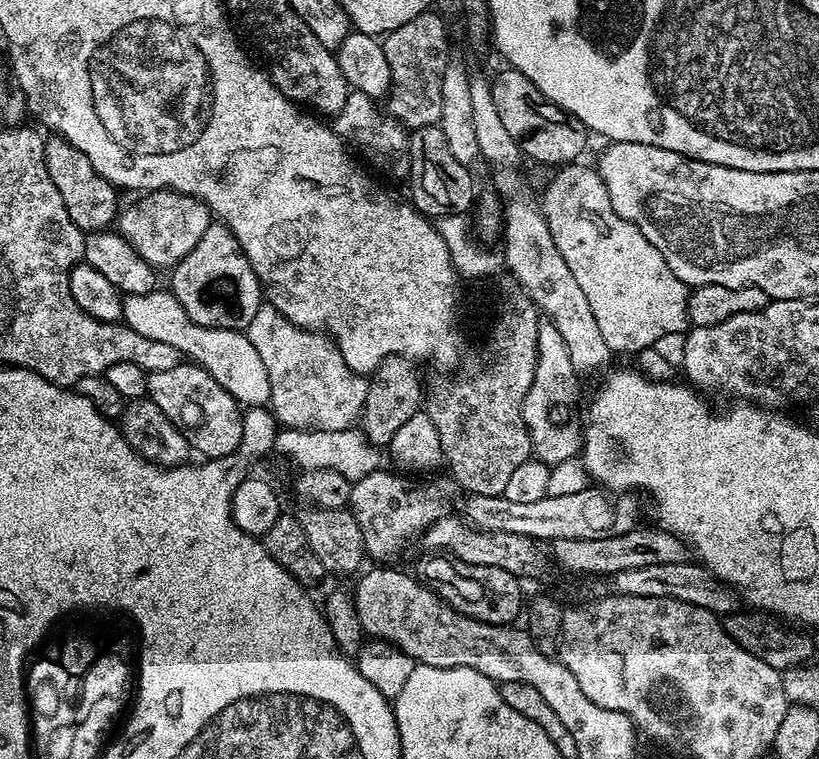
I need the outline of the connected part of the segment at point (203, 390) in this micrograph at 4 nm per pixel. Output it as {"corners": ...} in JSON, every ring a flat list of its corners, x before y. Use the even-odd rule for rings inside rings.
{"corners":[[181,362,161,372,149,372,147,399,153,400,158,410,170,418,173,426,183,432,189,445,201,452,201,457,232,456,243,441,246,420,240,417,241,405,197,364]]}

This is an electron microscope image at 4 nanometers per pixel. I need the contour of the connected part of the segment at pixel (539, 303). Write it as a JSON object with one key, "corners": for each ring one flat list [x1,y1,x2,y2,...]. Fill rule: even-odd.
{"corners":[[473,75,470,79,470,103,474,117,474,134,478,138,480,160,492,167,492,184,498,195,504,199,502,206,502,247,503,263,512,271,517,280,519,291,525,292,532,299,541,317,548,319,558,328,566,347,570,352,570,362,577,373,596,372,608,359,613,359,613,352,606,346,606,338,602,338,602,330,598,330,598,321,590,311,590,302,586,302,586,294,582,294,582,286,574,279,570,266,566,266,566,258,558,254,558,246,554,246,554,238,550,234,550,226,544,217,541,201,532,193,524,172,520,169,522,153,518,142,510,138,498,109,494,106,494,94,489,77]]}

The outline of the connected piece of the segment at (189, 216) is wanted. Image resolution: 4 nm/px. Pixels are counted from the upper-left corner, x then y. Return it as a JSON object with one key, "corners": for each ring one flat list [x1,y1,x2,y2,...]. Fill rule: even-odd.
{"corners":[[149,192,137,204,121,211,118,216,118,231,127,240,145,263,153,270,171,270,180,260,198,246,198,238,206,234,210,223,210,213,202,200,193,196,183,196,180,192]]}

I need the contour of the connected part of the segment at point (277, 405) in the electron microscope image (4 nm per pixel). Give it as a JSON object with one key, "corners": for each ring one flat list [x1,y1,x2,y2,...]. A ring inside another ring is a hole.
{"corners":[[261,306,248,324,250,346,258,350,270,378,270,409,285,429,344,431,361,419,368,380,346,366,332,337,291,324,278,309]]}

